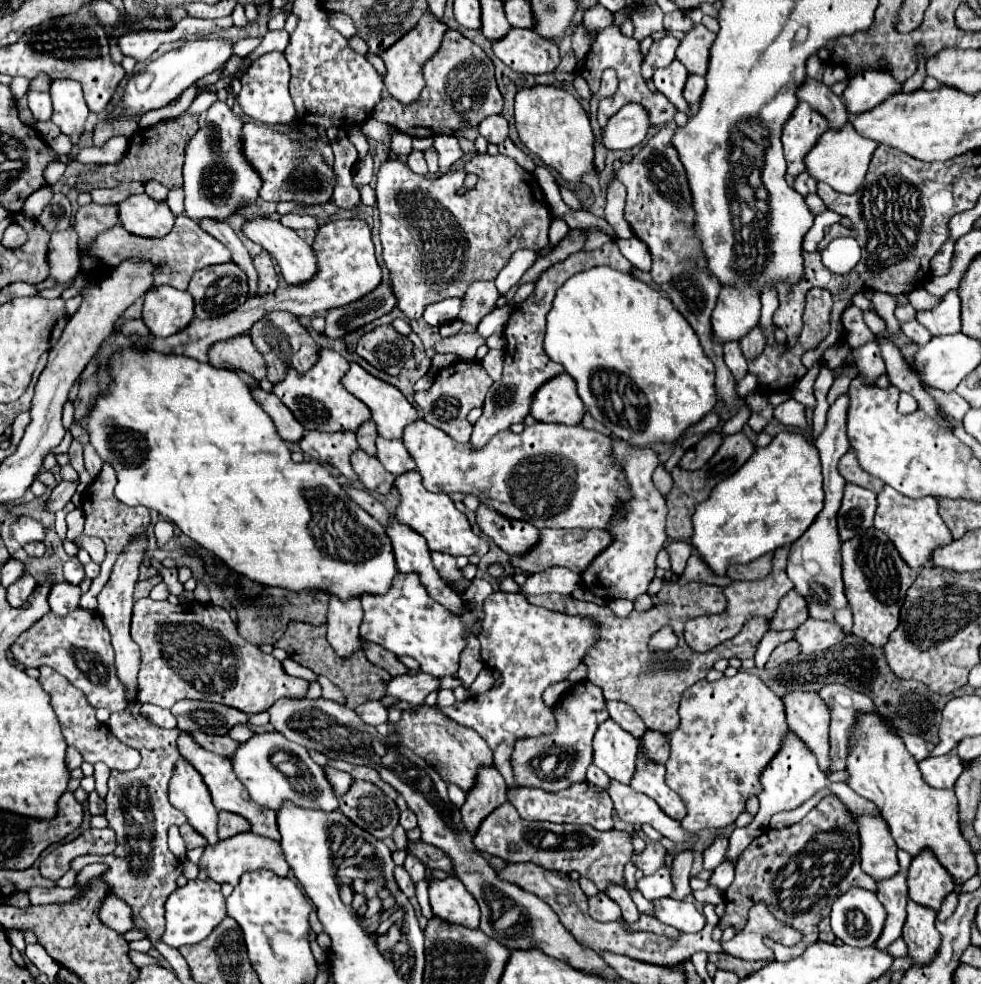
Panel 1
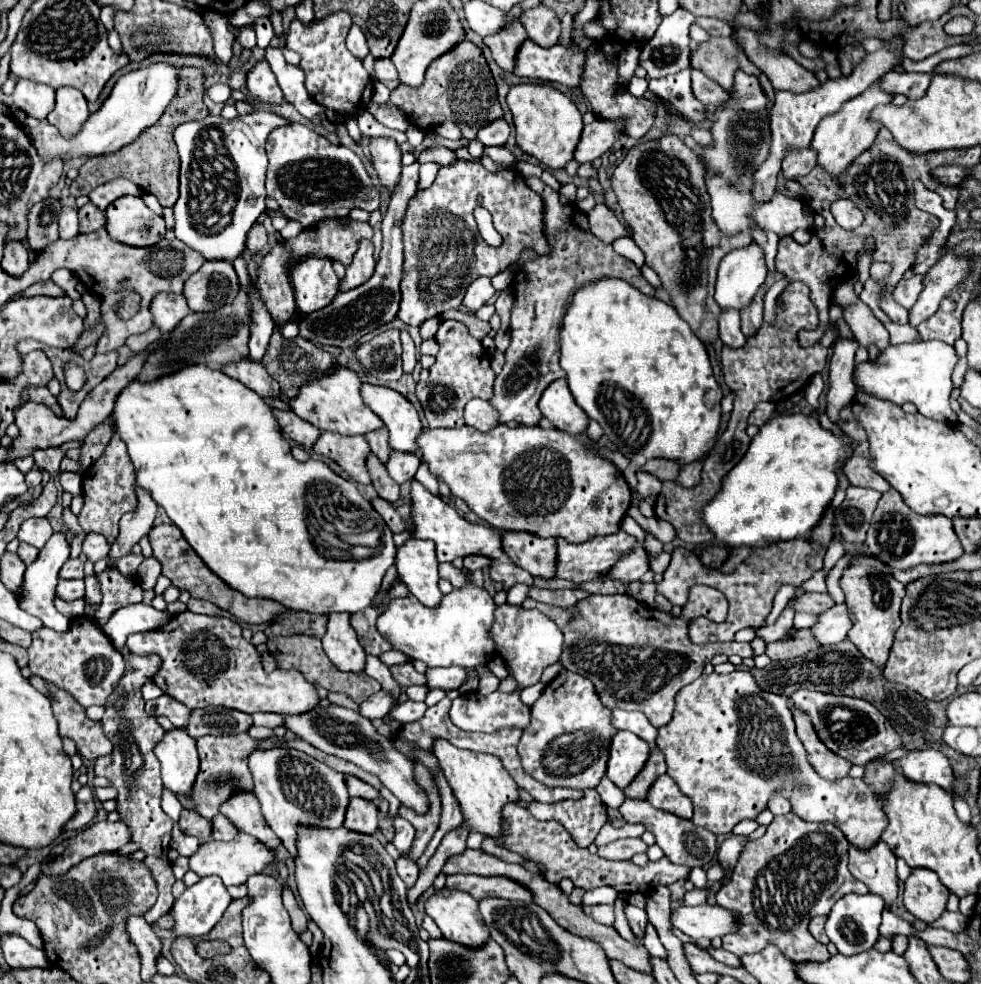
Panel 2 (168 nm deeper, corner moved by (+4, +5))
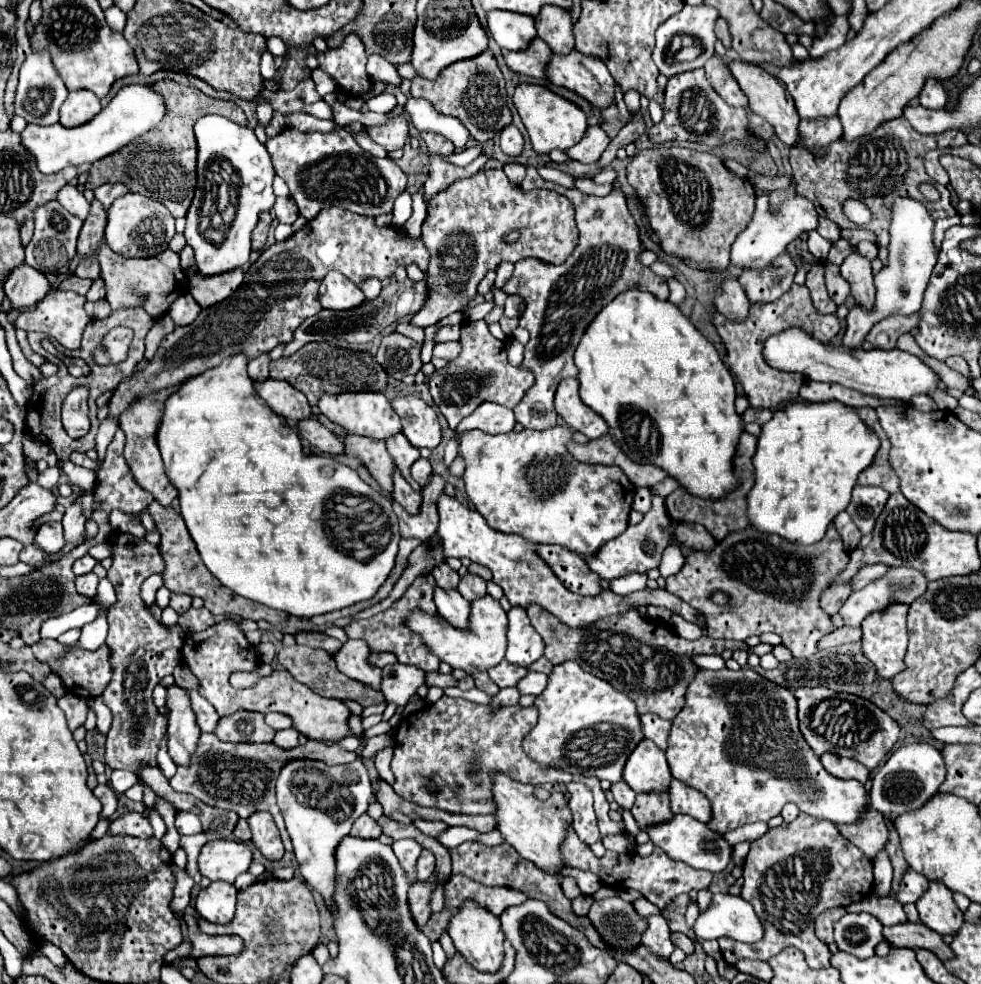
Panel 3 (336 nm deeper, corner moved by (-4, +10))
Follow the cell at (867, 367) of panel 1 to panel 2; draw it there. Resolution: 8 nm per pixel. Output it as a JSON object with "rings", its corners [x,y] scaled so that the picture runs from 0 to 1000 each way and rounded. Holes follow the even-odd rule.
{"rings":[[[875,307],[871,311],[862,311],[860,325],[864,327],[864,331],[871,339],[871,346],[875,346],[875,350],[879,354],[893,352],[897,358],[903,356],[905,335],[901,333],[901,329],[895,323],[891,323],[889,315],[881,307]]]}

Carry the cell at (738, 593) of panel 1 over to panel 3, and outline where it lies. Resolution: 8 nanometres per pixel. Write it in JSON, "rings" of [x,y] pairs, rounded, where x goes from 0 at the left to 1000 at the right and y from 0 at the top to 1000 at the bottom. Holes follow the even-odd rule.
{"rings":[[[850,534],[844,536],[838,550],[826,556],[760,536],[744,542],[728,560],[707,560],[699,566],[695,580],[679,588],[679,601],[687,603],[720,627],[722,647],[758,651],[765,645],[789,641],[811,670],[824,670],[834,662],[834,651],[852,641],[846,625],[836,617],[836,605],[852,590],[864,570],[866,564]],[[728,601],[740,603],[742,613],[728,615],[724,609]]]}

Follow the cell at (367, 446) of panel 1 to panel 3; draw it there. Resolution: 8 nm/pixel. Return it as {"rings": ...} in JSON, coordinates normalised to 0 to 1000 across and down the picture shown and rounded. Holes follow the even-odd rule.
{"rings":[[[406,440],[406,442],[398,444],[398,446],[393,446],[393,454],[396,454],[398,462],[402,464],[402,468],[404,468],[406,477],[408,477],[410,485],[412,485],[420,495],[426,497],[424,489],[418,487],[418,475],[422,473],[422,468],[428,466],[428,458],[426,458],[422,452],[418,452],[418,448],[416,448],[410,440]]]}

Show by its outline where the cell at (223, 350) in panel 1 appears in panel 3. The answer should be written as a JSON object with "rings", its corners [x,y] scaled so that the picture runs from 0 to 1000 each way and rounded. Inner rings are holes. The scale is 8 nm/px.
{"rings":[[[271,385],[267,389],[259,389],[261,399],[273,410],[273,414],[298,428],[310,428],[318,424],[318,416],[312,408],[312,403],[296,393],[296,389],[287,389],[287,387],[279,387],[279,385]]]}

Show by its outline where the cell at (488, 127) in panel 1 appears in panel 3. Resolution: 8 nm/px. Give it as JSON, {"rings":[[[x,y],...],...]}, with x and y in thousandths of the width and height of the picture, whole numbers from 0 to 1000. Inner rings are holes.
{"rings":[[[518,127],[518,129],[512,131],[512,135],[510,135],[510,151],[512,151],[512,155],[516,155],[520,160],[528,160],[532,155],[534,139],[524,127]]]}

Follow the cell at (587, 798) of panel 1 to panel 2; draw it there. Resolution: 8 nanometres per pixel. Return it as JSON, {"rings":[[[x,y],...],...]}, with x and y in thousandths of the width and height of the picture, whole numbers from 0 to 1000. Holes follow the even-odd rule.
{"rings":[[[601,801],[595,803],[591,813],[573,813],[563,817],[542,813],[538,817],[538,825],[548,833],[571,835],[591,860],[601,860],[608,848],[620,835],[618,817],[614,817],[610,805]]]}

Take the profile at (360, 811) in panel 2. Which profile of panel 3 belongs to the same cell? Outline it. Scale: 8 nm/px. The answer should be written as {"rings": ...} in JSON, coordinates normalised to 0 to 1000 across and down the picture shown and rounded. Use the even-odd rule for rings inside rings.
{"rings":[[[367,828],[363,834],[361,834],[361,840],[359,840],[359,847],[361,851],[369,851],[369,853],[385,853],[389,849],[385,836],[381,832],[377,832],[375,828]]]}

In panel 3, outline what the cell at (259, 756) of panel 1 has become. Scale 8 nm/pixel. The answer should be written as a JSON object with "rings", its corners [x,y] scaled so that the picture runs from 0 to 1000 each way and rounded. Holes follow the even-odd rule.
{"rings":[[[369,771],[355,777],[334,779],[328,773],[296,773],[287,779],[281,794],[283,820],[296,847],[304,883],[310,895],[328,910],[330,920],[340,928],[340,895],[343,895],[343,861],[357,847],[359,836],[375,824],[379,802]]]}

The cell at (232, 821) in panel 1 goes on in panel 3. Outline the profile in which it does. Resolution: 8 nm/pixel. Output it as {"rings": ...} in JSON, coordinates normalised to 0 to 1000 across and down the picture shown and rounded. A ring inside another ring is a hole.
{"rings":[[[249,832],[243,834],[243,838],[241,838],[241,842],[239,842],[239,851],[245,853],[247,857],[253,857],[253,855],[257,853],[257,847],[255,847],[255,840],[253,840],[253,834],[249,834]]]}

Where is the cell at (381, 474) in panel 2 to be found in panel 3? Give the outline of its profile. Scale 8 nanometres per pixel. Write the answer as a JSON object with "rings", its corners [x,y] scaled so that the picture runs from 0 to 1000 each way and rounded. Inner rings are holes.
{"rings":[[[406,479],[402,481],[402,499],[400,499],[402,509],[406,509],[418,523],[426,523],[428,521],[428,513],[430,513],[430,503],[426,499],[422,499],[414,487],[410,487],[410,483],[406,483]]]}

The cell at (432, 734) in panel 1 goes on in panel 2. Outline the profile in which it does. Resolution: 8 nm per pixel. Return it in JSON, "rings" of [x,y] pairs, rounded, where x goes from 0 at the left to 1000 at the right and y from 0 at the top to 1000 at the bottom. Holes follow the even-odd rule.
{"rings":[[[444,750],[440,756],[442,768],[449,772],[455,793],[471,821],[471,829],[477,835],[481,846],[491,846],[493,850],[508,850],[510,846],[510,823],[518,815],[526,815],[526,795],[522,789],[516,785],[512,778],[512,772],[502,766],[491,766],[491,764],[481,764],[481,762],[471,762],[461,758],[453,750]]]}

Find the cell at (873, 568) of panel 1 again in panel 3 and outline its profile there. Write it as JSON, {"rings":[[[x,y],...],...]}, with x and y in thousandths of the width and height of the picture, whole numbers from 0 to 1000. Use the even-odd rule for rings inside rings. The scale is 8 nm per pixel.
{"rings":[[[911,615],[905,617],[899,623],[891,623],[887,627],[881,629],[879,633],[879,662],[881,666],[891,674],[893,684],[899,690],[909,692],[911,686],[915,686],[917,682],[922,682],[922,664],[926,658],[926,643],[924,643],[924,625],[926,625],[926,617],[924,615]]]}

